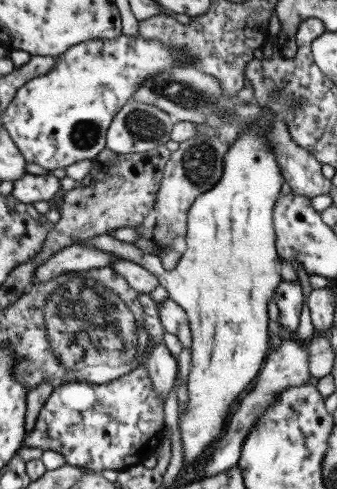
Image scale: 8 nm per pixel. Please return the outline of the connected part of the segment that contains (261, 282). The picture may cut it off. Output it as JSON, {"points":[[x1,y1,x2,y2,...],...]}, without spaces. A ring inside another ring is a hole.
{"points":[[258,106,258,108,260,108,260,117,258,117,258,119,256,119,256,121,254,121,254,123,250,123,250,125,248,125,248,126,246,126,246,129,244,129,244,131,242,131,242,135,240,135,240,137,238,137,238,139,236,139,236,141,234,141,234,143,232,143,232,145,230,145,230,146,228,146,228,151,226,151,226,153,224,153,224,157,222,157,222,160,221,160,221,162,222,162,222,168,223,168,223,169,222,169,222,170,221,170,221,175,220,175,220,178,219,178,219,179,218,179,218,182,217,182,217,183,216,183,216,184,215,184,215,185,214,185,214,186,213,186,213,187,212,187,212,188,211,188,211,189,210,189,210,190,207,190,207,191,206,191,206,192,203,192,203,193,202,193,202,194,200,194,200,196,197,196,197,197,196,197,196,198,195,198,195,200,194,200,194,201,193,201,193,202,192,202,192,205,191,205,191,206,190,206,190,208,188,208,188,211,187,211,187,212,186,212,186,232,185,232,185,243,186,243,186,249,185,249,185,251,184,251,184,252,183,252,183,253,182,253,182,254,181,254,181,255,180,255,180,258,179,258,179,259,178,259,178,262,177,262,177,263,176,263,176,265,175,265,175,267,174,267,174,268,173,268,173,269,172,269,172,270,164,270,164,269,163,269,163,268,162,268,162,265,161,265,161,262,160,262,160,256,156,256,156,255,153,255,153,254,146,254,146,253,143,253,143,252,142,252,142,251,141,251,141,250,140,250,140,249,137,249,137,248,136,248,136,247,135,247,135,246,134,246,134,245,133,245,133,244,132,244,132,243,126,243,126,242,123,242,123,241,120,241,120,240,116,240,116,239,114,239,114,238,113,238,113,237,111,237,111,236,109,236,109,235,108,235,108,234,106,234,106,233,104,233,104,234,101,234,101,235,96,235,96,236,93,236,93,237,92,237,92,238,87,238,87,239,82,239,82,240,81,240,81,242,76,242,76,243,81,243,81,244,91,244,91,246,93,246,93,247,94,247,94,248,97,248,97,249,98,249,98,250,103,250,103,251,104,251,104,252,111,252,111,253,112,253,112,254,116,254,116,255,117,255,117,256,119,256,119,258,120,258,120,259,126,259,126,260,129,260,129,261,132,261,132,262,135,262,135,263,136,263,136,264,139,264,139,265,140,265,140,266,142,266,142,268,145,268,145,269,146,269,146,270,147,270,147,271,150,271,150,274,153,274,153,275,154,275,154,276,155,276,155,278,156,278,156,279,157,279,157,282,158,282,158,284,159,284,159,285,160,285,160,286,163,286,163,287,164,287,164,288,165,288,165,289,166,289,166,292,167,292,167,293,168,293,168,296,169,296,169,299,170,299,170,300,173,300,173,301,174,301,174,302,175,302,175,303,176,303,176,304,177,304,177,305,178,305,178,306,179,306,179,307,180,307,180,308,183,308,183,309,184,309,184,312,185,312,185,313,186,313,186,320,187,320,187,321,188,321,188,324,189,324,189,331,190,331,190,336,191,336,191,343,190,343,190,370,189,370,189,372,188,372,188,377,187,377,187,378,186,378,186,381,185,381,185,385,186,385,186,394,187,394,187,397,188,397,188,400,186,400,186,408,185,408,185,410,184,410,184,411,183,411,183,412,182,412,182,413,181,413,181,414,183,414,183,415,180,415,180,416,179,416,179,417,178,417,178,419,177,419,177,422,178,422,178,432,179,432,179,433,180,433,180,444,181,444,181,445,182,445,182,458,183,458,183,468,188,468,188,466,195,466,195,465,196,465,196,464,197,464,197,462,198,462,198,460,199,460,199,459,200,459,200,458,201,458,201,457,204,457,204,454,205,454,205,452,206,452,206,448,208,448,208,447,210,447,210,446,211,446,211,445,212,445,212,444,213,444,213,443,214,443,214,442,215,442,215,441,216,441,216,440,218,440,218,439,219,439,219,437,220,437,220,436,221,436,221,432,222,432,222,431,223,431,223,429,224,429,224,428,225,428,225,425,226,425,226,422,227,422,227,421,228,421,228,418,229,418,229,417,230,417,230,414,231,414,231,413,232,413,232,411,233,411,233,409,235,409,235,405,237,405,237,403,238,403,238,401,239,401,239,400,240,400,240,397,241,397,241,396,242,396,242,395,243,395,243,394,244,394,244,393,245,393,245,391,247,391,247,389,248,389,248,388,249,388,249,386,250,386,250,384,252,384,252,382,253,382,253,381,254,381,254,379,255,379,255,378,256,378,256,377,257,377,257,374,258,374,258,371,259,371,259,370,260,370,260,367,261,367,261,365,262,365,262,364,263,364,263,361,264,361,264,358,265,358,265,357,266,357,266,356,267,356,267,353,266,353,266,350,267,350,267,348,268,348,268,330,267,330,267,328,266,328,266,325,267,325,267,322,268,322,268,320,269,320,269,317,268,317,268,316,267,316,267,302,268,302,268,300,270,300,270,299,272,299,272,298,273,298,273,292,274,292,274,289,275,289,275,288,276,288,276,285,277,285,277,284,278,284,278,283,279,283,279,282,280,282,280,281,281,281,281,280,282,280,282,279,280,279,280,275,279,275,279,273,278,273,278,271,279,271,279,269,278,269,278,266,279,266,279,260,278,260,278,256,277,256,277,254,276,254,276,249,275,249,275,238,274,238,274,229,273,229,273,227,272,227,272,208,274,208,274,202,276,202,276,197,277,197,277,196,278,196,278,194,280,194,280,184,281,184,281,182,282,182,282,181,283,181,283,176,282,176,282,175,281,175,281,174,280,174,280,171,279,171,279,168,278,168,278,165,277,165,277,164,276,164,276,161,275,161,275,160,274,160,274,155,272,155,272,149,270,149,270,145,268,145,268,130,270,130,270,128,272,128,272,120,274,120,274,118,277,118,277,119,278,119,278,118,280,118,280,117,279,117,279,115,276,115,276,113,272,113,272,110,270,110,270,109,268,109,268,107,260,107,260,106]]}

